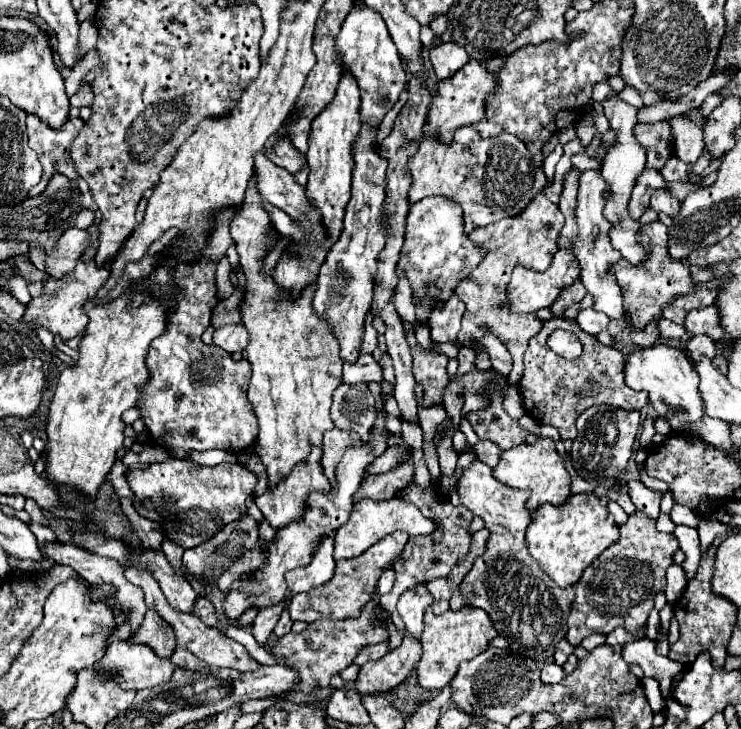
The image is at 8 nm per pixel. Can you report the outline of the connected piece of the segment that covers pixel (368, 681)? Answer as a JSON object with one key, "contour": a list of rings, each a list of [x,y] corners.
{"contour":[[[405,632],[403,644],[379,660],[361,666],[357,690],[361,694],[381,694],[401,684],[421,658],[421,640]]]}

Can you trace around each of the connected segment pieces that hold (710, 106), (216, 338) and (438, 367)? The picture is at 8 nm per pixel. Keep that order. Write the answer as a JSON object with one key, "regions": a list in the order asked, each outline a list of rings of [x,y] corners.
{"regions":[[[[718,92],[712,93],[707,96],[703,104],[700,106],[703,117],[708,118],[711,112],[721,104],[721,101],[723,101],[723,99],[723,96]]],[[[245,324],[221,326],[213,334],[213,344],[219,346],[219,348],[223,348],[223,350],[227,350],[229,354],[245,350],[247,342],[249,342],[249,330],[245,328]]],[[[415,344],[411,348],[413,360],[415,360],[415,380],[419,386],[423,386],[423,408],[431,406],[443,406],[443,390],[449,384],[447,374],[447,362],[449,356],[423,348],[421,344]]]]}

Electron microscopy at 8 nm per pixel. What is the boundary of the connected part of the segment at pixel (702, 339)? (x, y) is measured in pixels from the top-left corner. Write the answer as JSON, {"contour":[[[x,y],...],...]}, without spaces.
{"contour":[[[699,334],[699,336],[693,336],[689,342],[689,352],[693,354],[693,360],[701,358],[701,354],[705,354],[707,358],[713,358],[717,348],[715,348],[715,340],[707,334]]]}

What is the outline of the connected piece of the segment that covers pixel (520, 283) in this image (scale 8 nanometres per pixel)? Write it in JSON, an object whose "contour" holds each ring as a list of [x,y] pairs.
{"contour":[[[557,250],[551,266],[545,272],[535,272],[535,270],[527,270],[525,266],[517,266],[513,270],[511,282],[507,286],[507,298],[509,298],[509,308],[511,312],[519,312],[519,314],[531,314],[537,312],[539,308],[549,308],[553,304],[553,300],[571,284],[579,282],[579,262],[573,254],[573,250]]]}

